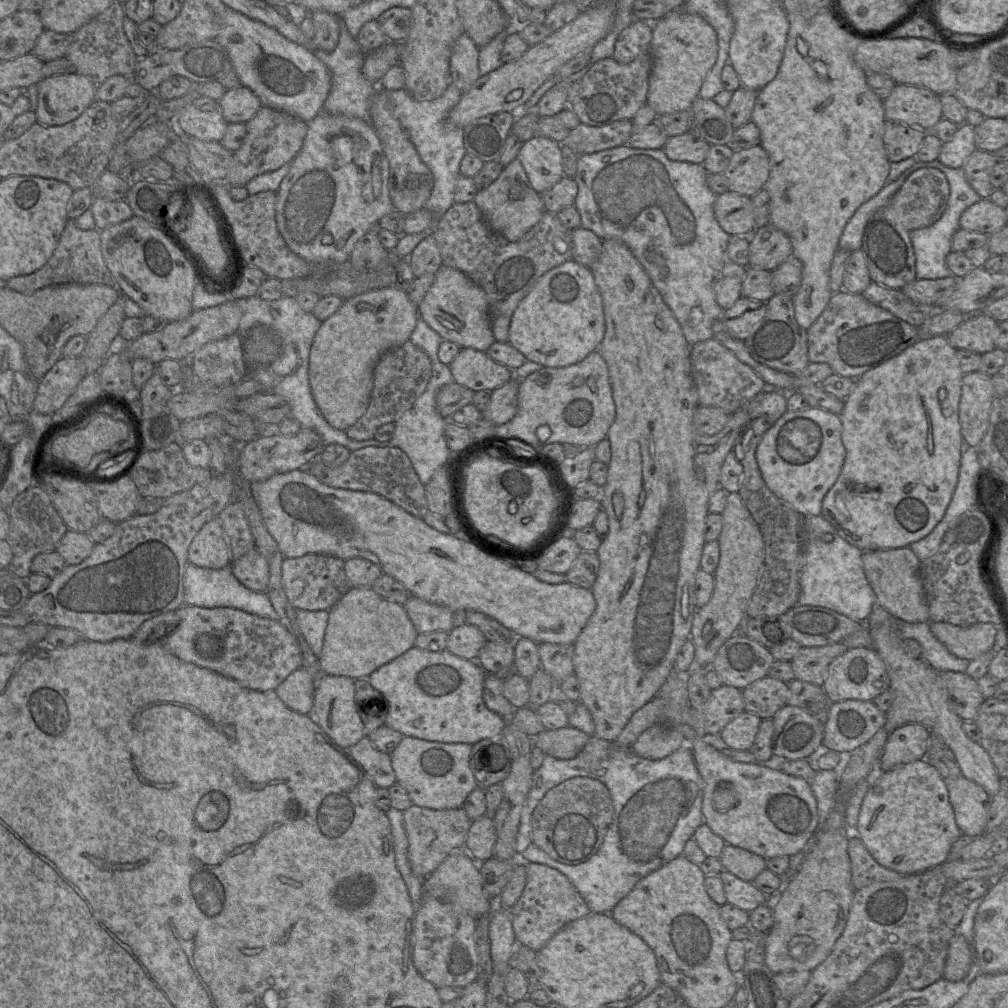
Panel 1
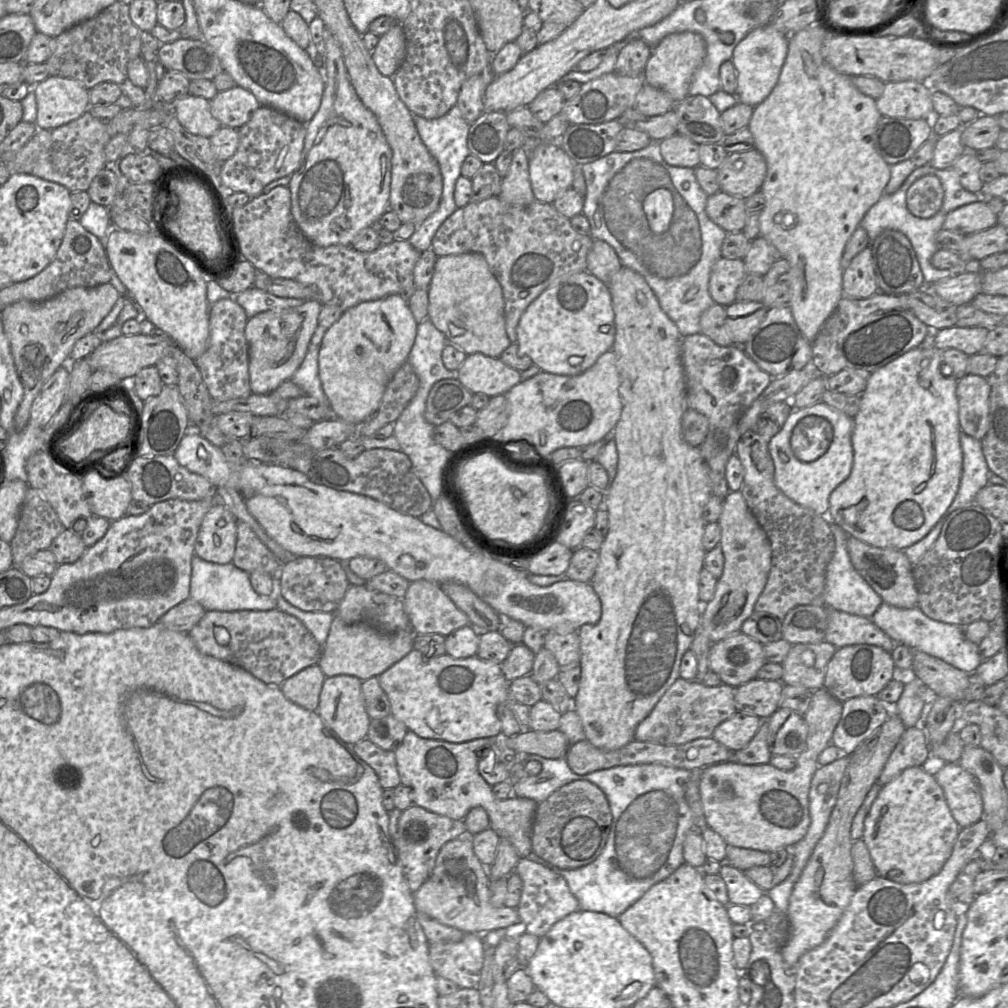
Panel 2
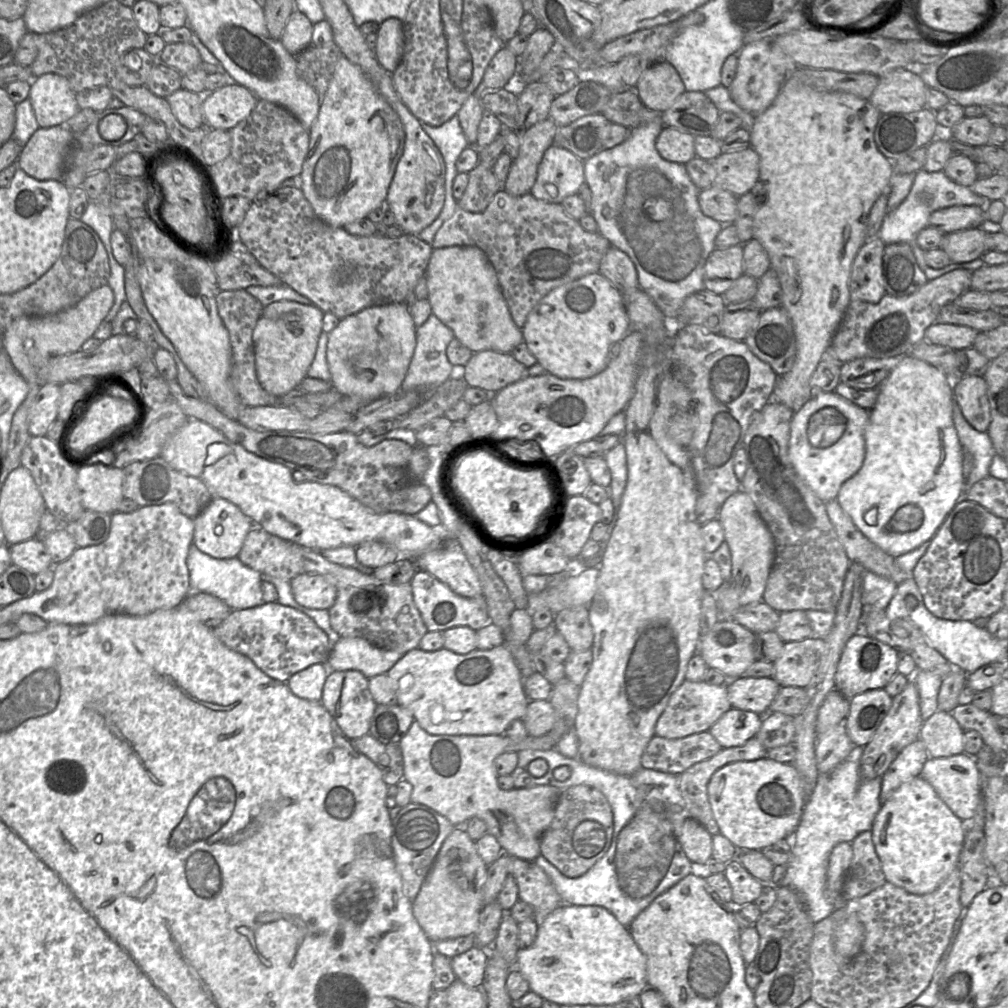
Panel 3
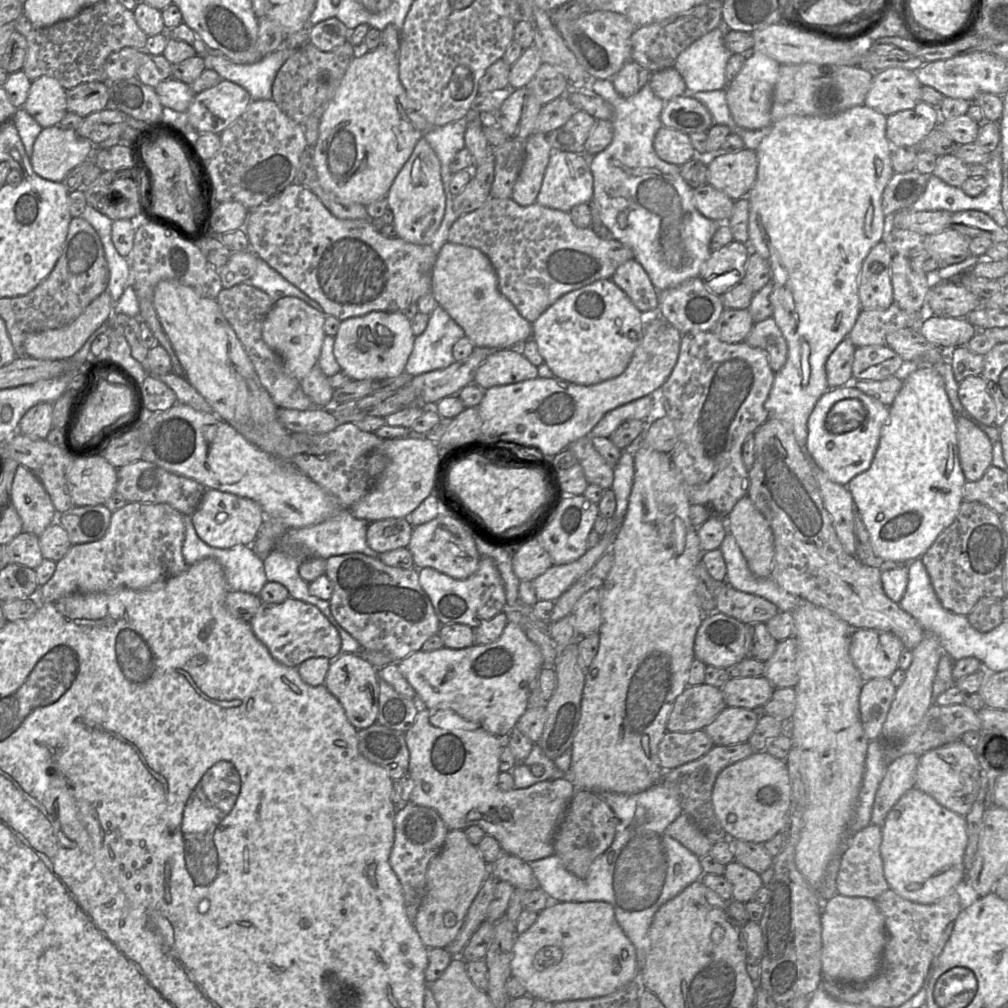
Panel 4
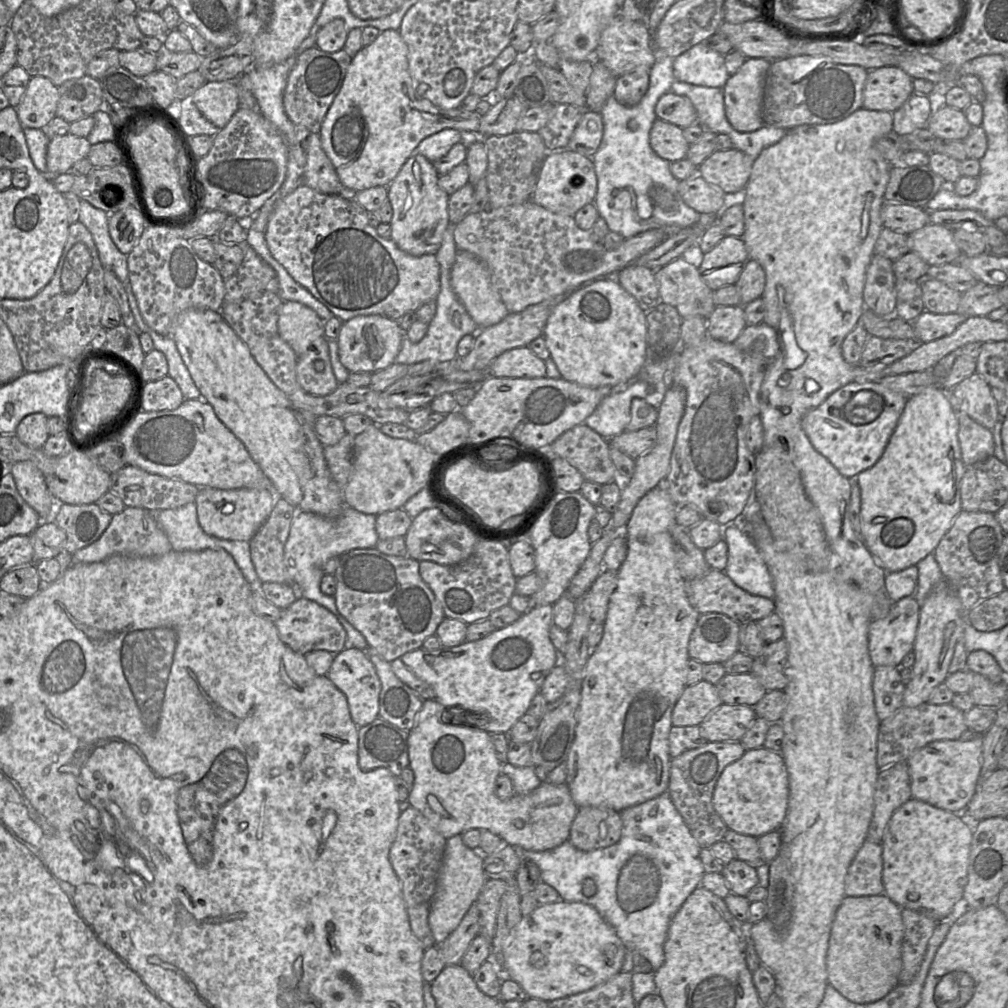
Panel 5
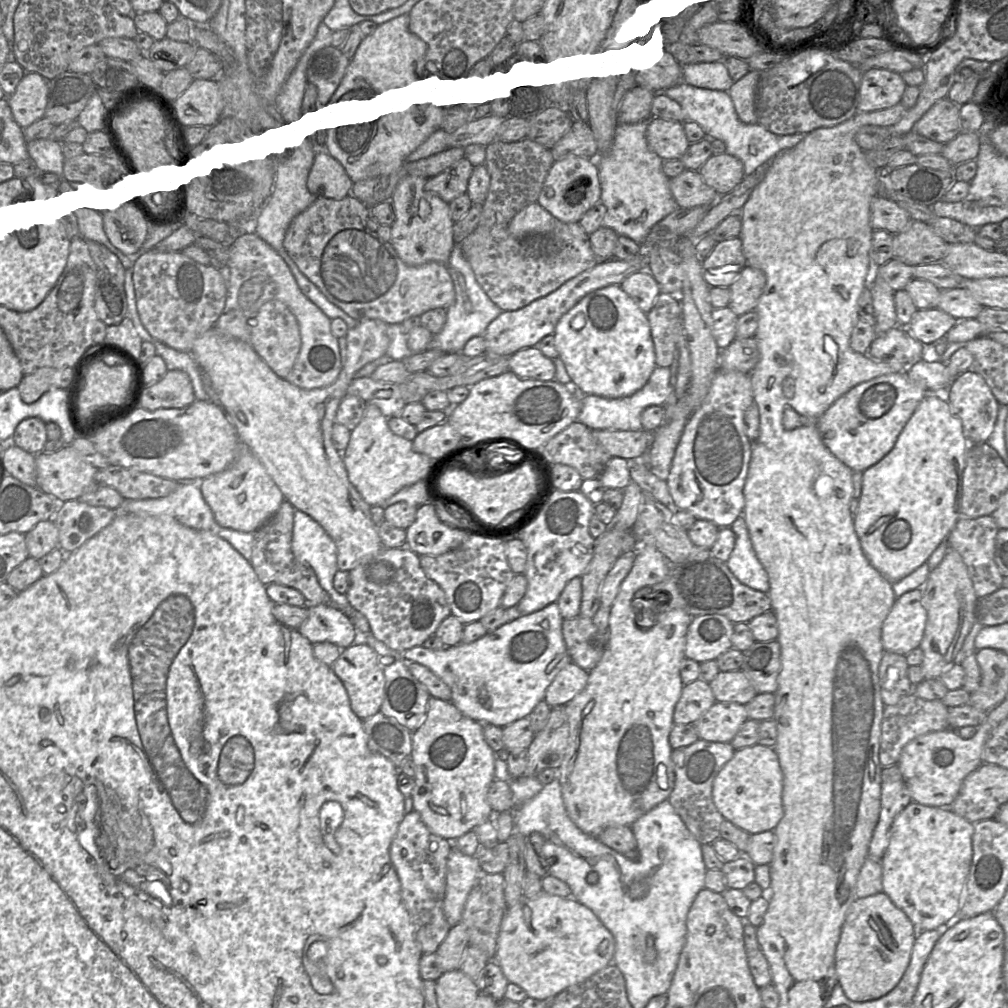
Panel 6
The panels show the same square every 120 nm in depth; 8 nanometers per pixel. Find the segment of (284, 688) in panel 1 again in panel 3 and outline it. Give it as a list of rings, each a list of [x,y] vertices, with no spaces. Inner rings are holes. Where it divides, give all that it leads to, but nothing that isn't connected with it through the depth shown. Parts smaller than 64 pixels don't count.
[[[326,663],[313,664],[293,674],[286,683],[295,696],[319,702],[329,672]]]

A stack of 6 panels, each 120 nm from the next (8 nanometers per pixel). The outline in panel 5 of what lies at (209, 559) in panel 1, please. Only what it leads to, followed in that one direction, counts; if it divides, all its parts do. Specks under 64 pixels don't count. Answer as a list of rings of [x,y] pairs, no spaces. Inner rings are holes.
[[[210,487],[199,489],[195,503],[200,527],[210,536],[232,541],[250,541],[269,517],[277,495],[258,488],[224,490]]]

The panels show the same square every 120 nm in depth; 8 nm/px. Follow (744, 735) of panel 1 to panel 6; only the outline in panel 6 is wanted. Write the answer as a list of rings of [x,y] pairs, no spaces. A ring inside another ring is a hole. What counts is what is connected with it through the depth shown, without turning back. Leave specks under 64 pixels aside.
[[[716,701],[694,725],[700,739],[730,742],[747,719],[745,705]]]

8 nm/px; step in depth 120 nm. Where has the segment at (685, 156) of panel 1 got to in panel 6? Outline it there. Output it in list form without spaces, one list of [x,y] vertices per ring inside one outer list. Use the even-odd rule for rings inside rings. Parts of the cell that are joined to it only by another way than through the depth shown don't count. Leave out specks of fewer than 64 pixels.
[[[660,117],[649,119],[646,138],[650,148],[664,161],[681,159],[690,144],[683,122]]]

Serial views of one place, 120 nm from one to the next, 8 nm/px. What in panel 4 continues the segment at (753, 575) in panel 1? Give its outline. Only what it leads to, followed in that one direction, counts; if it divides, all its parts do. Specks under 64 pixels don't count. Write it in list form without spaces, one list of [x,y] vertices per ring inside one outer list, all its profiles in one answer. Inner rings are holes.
[[[748,496],[737,501],[725,519],[751,572],[758,577],[769,577],[774,558],[774,537],[765,517]]]

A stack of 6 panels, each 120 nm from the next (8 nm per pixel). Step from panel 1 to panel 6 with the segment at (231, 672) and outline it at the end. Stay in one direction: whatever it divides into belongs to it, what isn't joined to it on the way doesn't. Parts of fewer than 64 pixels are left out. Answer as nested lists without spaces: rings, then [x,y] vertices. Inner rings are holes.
[[[307,605],[308,617],[297,629],[312,644],[331,642],[347,648],[355,639],[356,630],[350,619],[333,605]]]

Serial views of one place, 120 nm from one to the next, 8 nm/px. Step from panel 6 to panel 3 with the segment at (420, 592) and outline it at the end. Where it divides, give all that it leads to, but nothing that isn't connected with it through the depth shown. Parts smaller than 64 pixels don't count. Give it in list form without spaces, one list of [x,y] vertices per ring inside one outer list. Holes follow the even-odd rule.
[[[301,548],[301,560],[303,571],[310,574],[325,576],[337,588],[335,603],[328,609],[330,625],[340,637],[363,638],[372,645],[406,654],[412,649],[418,648],[422,637],[428,632],[421,615],[414,603],[410,583],[390,584],[385,583],[372,575],[366,575],[360,571],[329,562],[320,551]]]

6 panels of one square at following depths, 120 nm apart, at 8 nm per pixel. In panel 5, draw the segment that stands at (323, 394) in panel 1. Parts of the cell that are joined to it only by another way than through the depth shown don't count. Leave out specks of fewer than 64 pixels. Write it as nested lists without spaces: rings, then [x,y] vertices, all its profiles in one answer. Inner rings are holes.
[[[378,314],[355,316],[341,326],[337,338],[340,361],[350,373],[383,370],[396,361],[404,334],[399,321],[389,317]]]

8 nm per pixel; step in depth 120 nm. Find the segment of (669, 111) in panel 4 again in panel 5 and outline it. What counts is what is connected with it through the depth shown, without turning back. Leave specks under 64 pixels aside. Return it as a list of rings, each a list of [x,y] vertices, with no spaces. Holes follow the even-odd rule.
[[[671,91],[661,96],[655,107],[657,118],[687,128],[698,123],[696,110],[692,102],[685,96]]]

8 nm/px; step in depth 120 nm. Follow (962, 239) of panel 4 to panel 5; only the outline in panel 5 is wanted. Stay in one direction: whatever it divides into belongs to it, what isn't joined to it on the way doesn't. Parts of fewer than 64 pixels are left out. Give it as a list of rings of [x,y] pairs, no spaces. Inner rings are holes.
[[[927,224],[908,234],[910,251],[917,253],[931,267],[954,263],[963,255],[947,227]]]

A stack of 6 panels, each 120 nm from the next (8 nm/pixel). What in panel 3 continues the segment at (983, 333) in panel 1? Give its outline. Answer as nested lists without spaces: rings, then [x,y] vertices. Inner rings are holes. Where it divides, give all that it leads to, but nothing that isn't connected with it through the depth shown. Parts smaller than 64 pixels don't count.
[[[936,321],[925,331],[925,339],[935,345],[946,346],[955,351],[973,347],[978,335],[974,328]]]

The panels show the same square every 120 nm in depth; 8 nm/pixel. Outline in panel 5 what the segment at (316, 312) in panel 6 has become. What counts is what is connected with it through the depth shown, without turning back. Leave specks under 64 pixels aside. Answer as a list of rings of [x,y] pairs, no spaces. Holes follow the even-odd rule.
[[[248,243],[237,245],[242,245],[244,258],[236,273],[224,280],[225,303],[234,303],[248,298],[256,298],[265,291],[278,294],[279,280],[276,271]],[[316,339],[308,350],[298,357],[297,380],[309,394],[324,396],[336,390],[339,383],[334,375],[329,354],[328,339]]]

